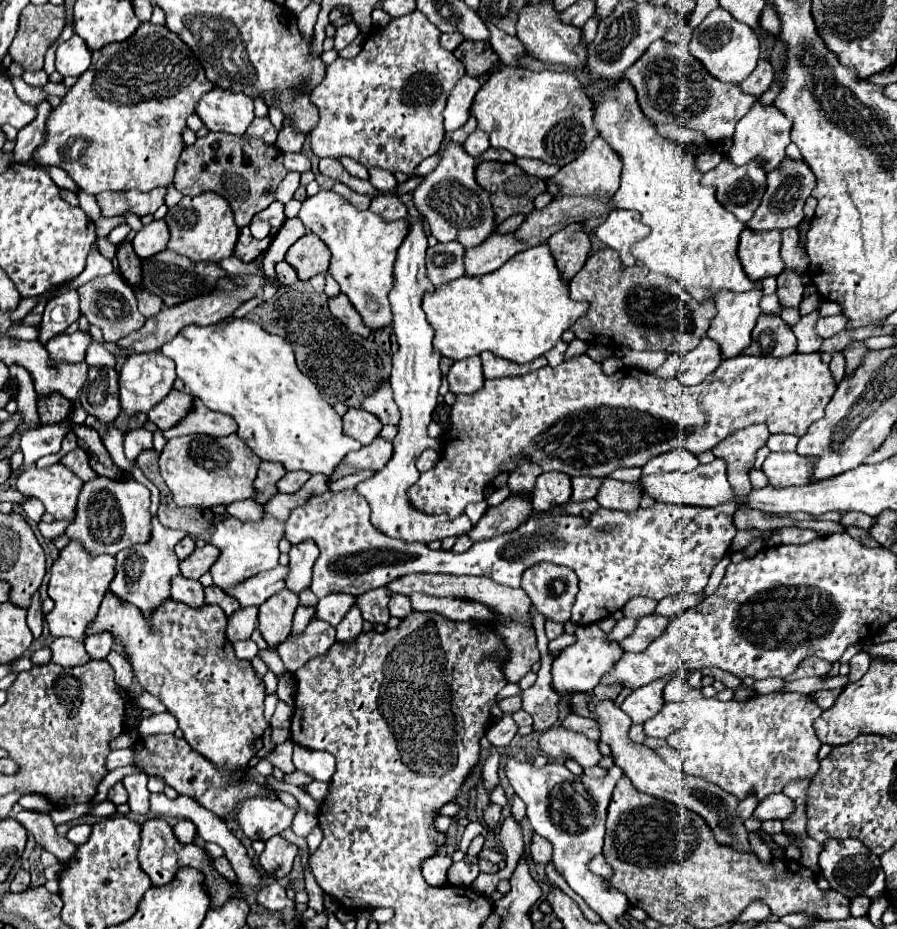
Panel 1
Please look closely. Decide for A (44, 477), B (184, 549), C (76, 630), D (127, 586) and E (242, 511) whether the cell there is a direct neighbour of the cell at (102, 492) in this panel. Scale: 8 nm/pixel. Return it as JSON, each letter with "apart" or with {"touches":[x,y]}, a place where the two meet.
{"A":{"touches":[76,503]},"B":"apart","C":{"touches":[89,550]},"D":{"touches":[139,543]},"E":"apart"}

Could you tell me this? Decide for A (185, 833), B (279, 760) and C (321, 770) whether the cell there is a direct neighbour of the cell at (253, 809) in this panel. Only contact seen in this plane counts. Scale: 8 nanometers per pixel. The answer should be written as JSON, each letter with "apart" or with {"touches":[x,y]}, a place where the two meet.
{"A":"apart","B":"apart","C":"apart"}

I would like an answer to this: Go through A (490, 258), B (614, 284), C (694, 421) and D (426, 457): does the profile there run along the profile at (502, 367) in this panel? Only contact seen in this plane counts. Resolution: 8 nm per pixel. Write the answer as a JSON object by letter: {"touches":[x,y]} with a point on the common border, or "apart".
{"A":"apart","B":"apart","C":{"touches":[517,374]},"D":"apart"}

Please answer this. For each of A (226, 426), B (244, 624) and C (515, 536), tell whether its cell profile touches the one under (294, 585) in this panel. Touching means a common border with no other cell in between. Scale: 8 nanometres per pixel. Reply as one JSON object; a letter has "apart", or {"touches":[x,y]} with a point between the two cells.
{"A":"apart","B":"apart","C":{"touches":[315,560]}}

